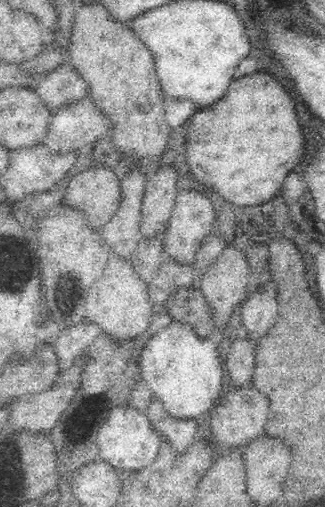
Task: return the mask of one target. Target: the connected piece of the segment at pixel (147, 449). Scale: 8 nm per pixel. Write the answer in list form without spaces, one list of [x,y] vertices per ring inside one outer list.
[[[114,408],[114,410],[109,410],[109,414],[106,424],[102,426],[102,430],[97,436],[100,460],[110,464],[118,472],[138,474],[138,472],[146,470],[156,460],[161,437],[150,428],[146,416],[134,408]]]

